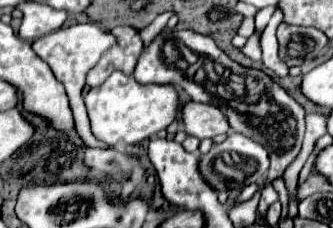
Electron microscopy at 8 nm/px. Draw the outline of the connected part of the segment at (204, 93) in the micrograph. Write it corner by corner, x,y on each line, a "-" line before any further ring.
162,30
140,54
138,66
134,70
134,78
138,82
164,82
164,84
174,84
180,86
194,102
208,102
214,106
220,106
224,110
228,122
232,122
232,130
248,134
256,142
264,144
264,148
270,152
270,170
268,170
268,180
276,180
284,176
284,170
296,160
300,148
302,148
302,138
304,138
304,108
284,92
280,84
276,84
268,74
260,70
248,70
234,62
224,50
216,46
216,42
210,36
190,32
190,30

